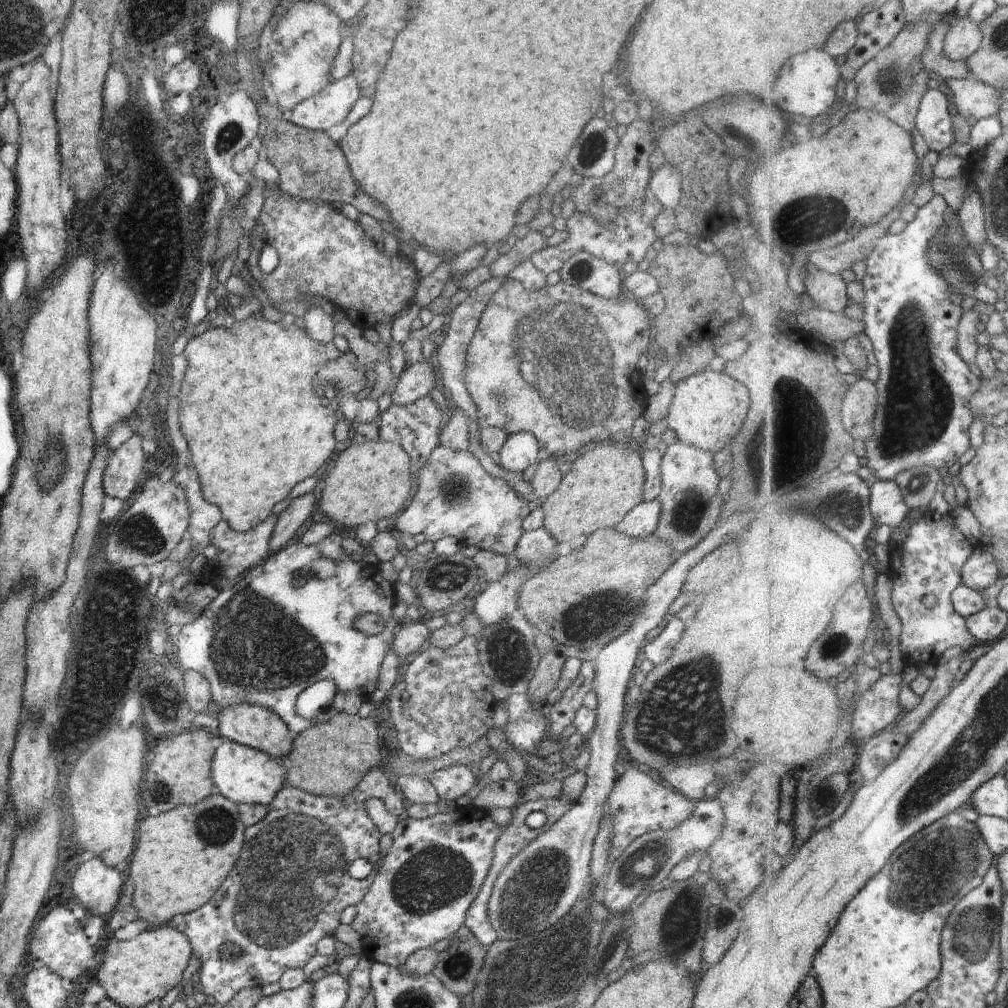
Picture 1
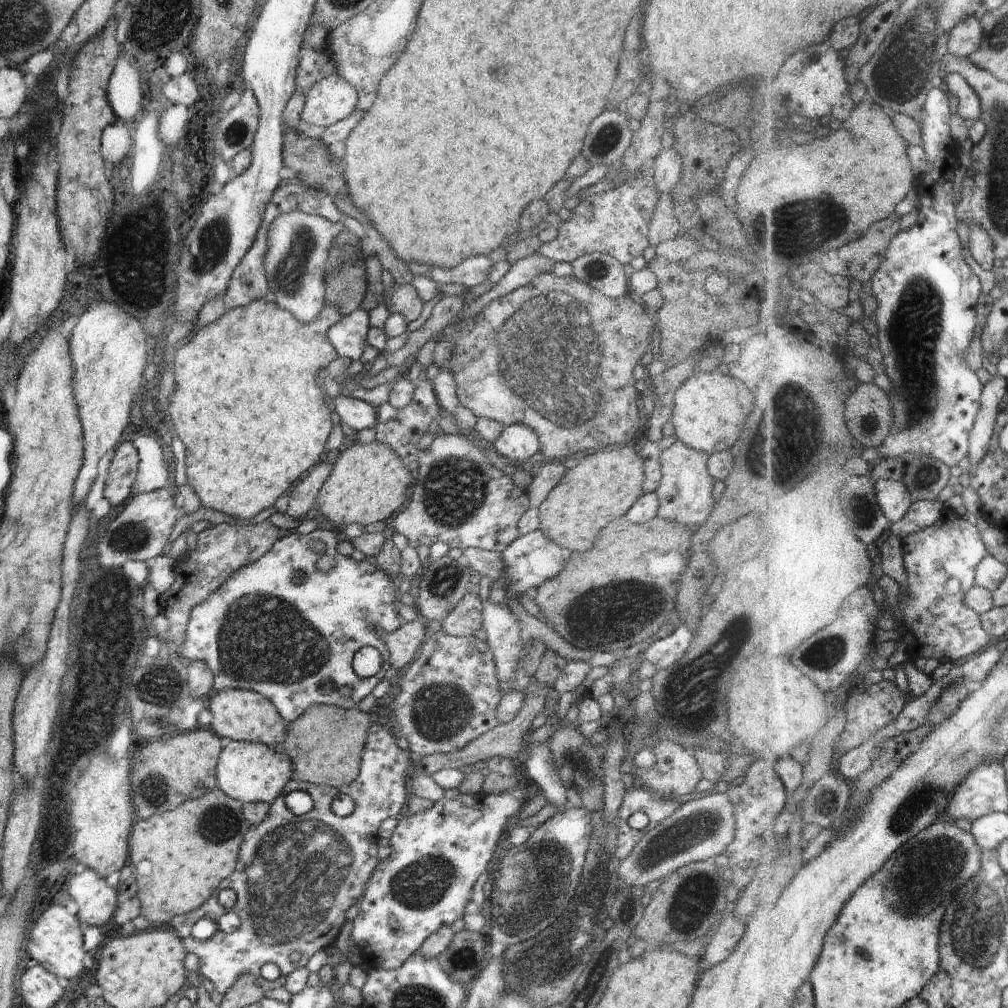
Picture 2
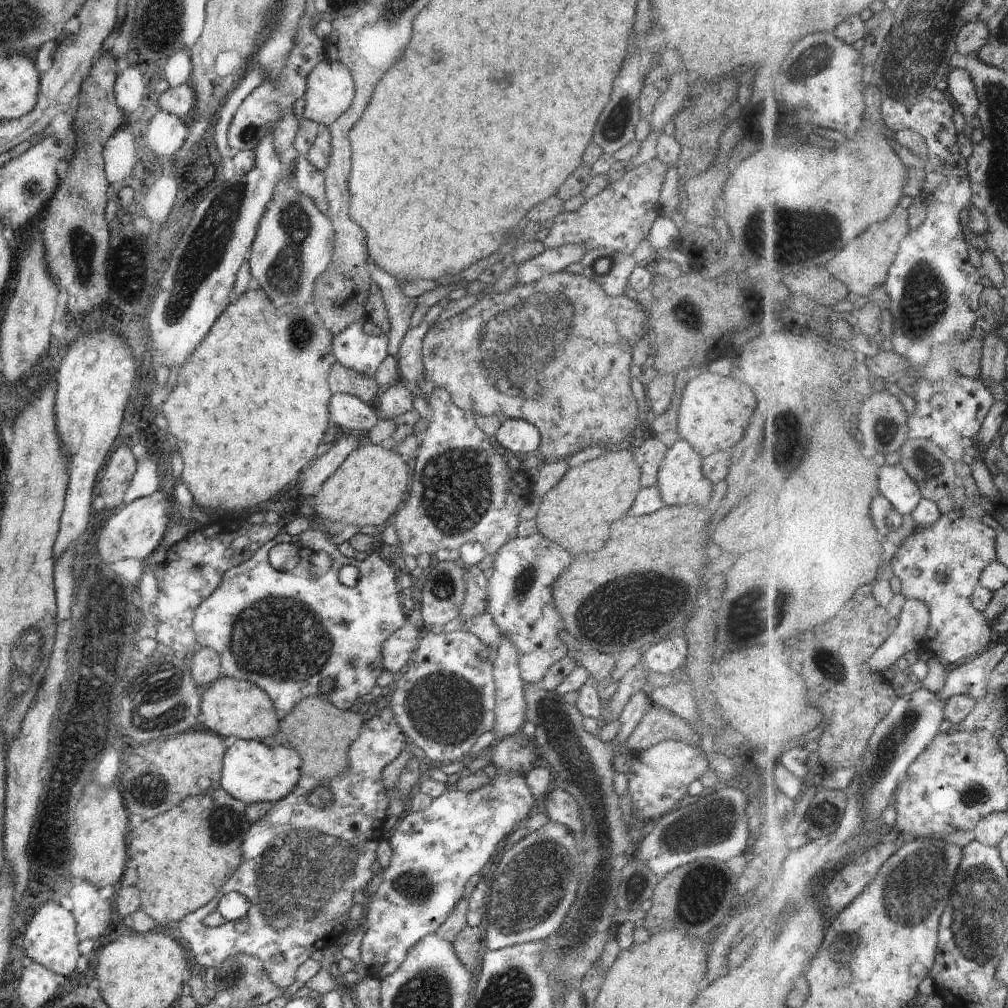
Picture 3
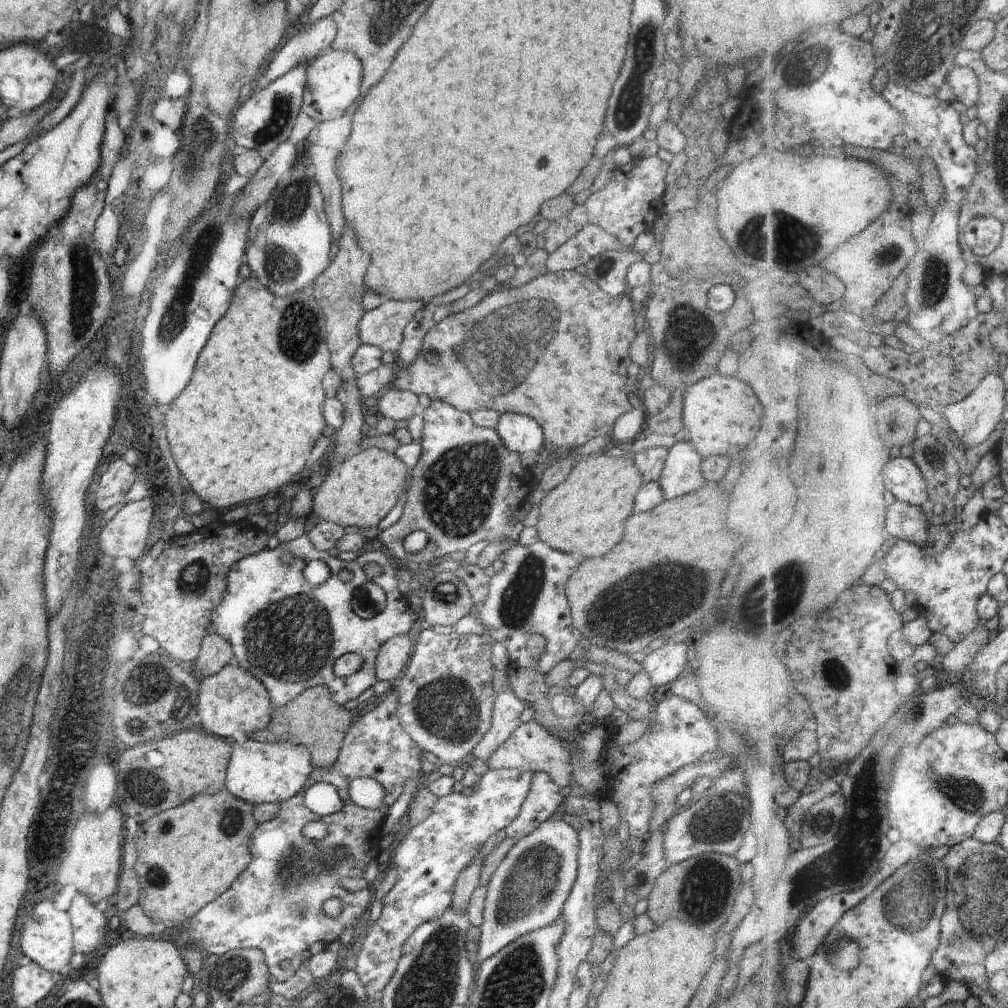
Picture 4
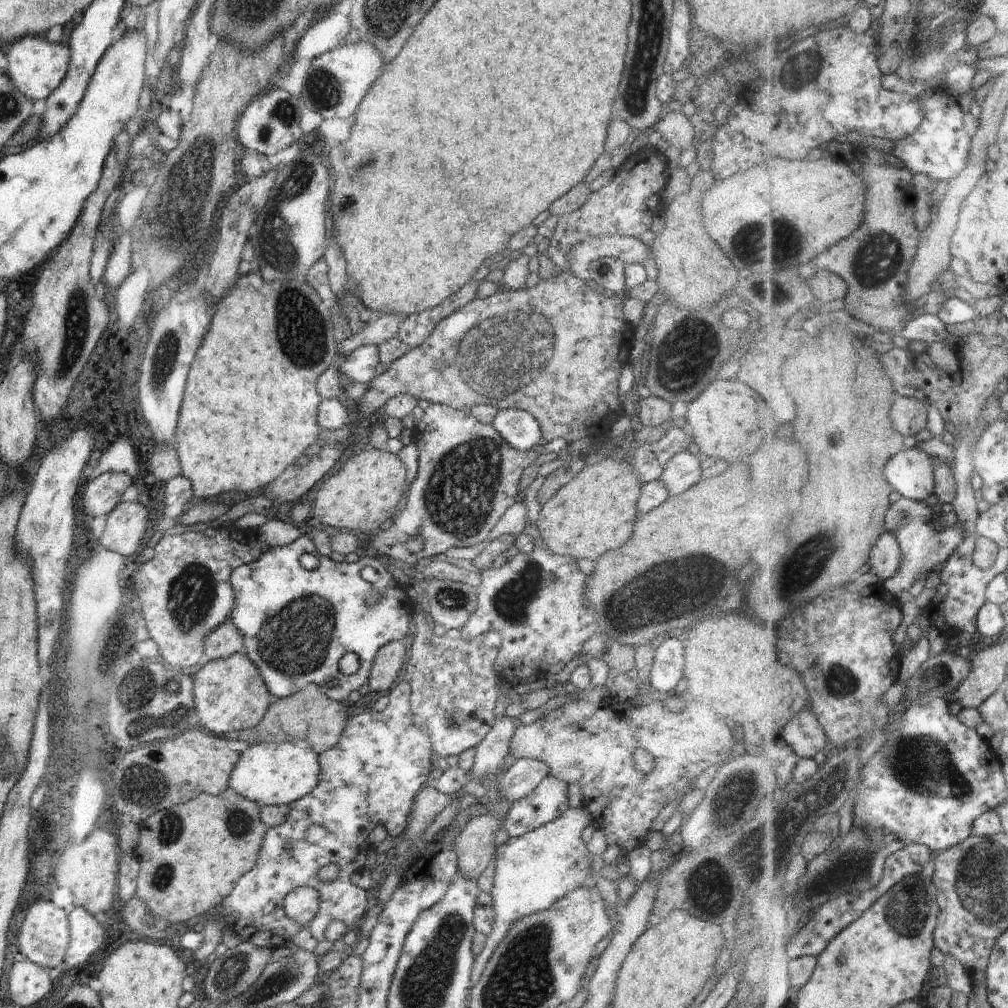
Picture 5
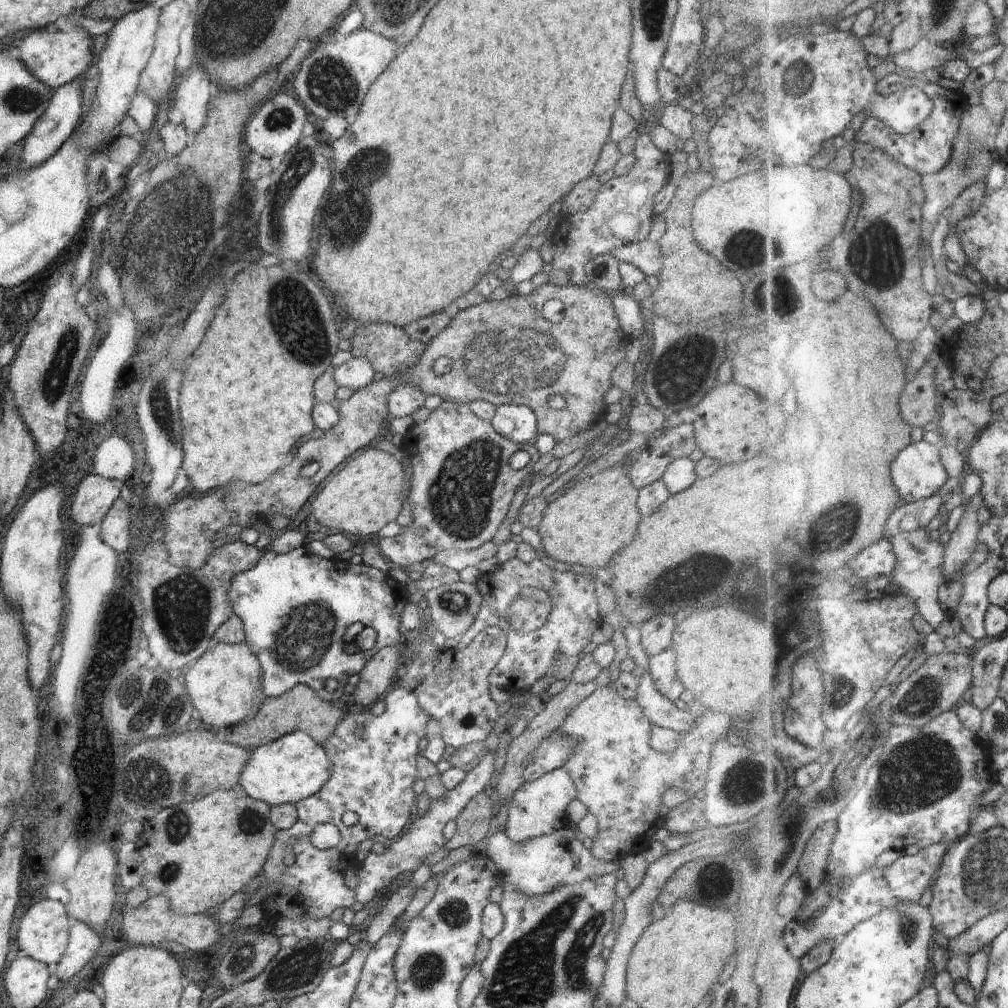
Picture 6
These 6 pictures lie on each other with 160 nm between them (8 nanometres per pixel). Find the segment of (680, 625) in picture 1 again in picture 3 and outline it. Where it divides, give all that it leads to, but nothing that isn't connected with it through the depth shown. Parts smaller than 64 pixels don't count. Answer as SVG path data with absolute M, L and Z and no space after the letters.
M682 633L648 646L642 662L653 673L670 674L685 666L687 654L688 644Z

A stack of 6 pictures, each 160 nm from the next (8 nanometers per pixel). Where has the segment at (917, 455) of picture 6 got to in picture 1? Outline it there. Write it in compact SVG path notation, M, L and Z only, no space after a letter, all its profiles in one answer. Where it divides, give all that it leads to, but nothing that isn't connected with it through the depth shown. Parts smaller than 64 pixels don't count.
M880 479L872 484L873 513L880 525L900 527L912 508L906 502L902 487L896 479Z

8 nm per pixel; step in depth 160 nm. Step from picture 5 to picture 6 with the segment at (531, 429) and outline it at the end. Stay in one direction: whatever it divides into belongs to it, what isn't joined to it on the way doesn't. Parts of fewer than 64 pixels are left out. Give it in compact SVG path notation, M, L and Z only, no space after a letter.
M524 405L498 406L490 422L497 434L518 444L533 444L539 435L537 417Z

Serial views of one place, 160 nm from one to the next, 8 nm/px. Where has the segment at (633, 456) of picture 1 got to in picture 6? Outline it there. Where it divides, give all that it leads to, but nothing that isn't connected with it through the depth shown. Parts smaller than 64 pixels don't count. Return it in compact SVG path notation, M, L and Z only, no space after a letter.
M617 467L608 468L594 476L582 476L582 479L573 485L560 498L548 503L543 512L542 522L537 526L544 553L552 560L568 565L582 565L590 570L596 567L608 569L610 556L629 546L636 537L636 530L642 519L637 504L639 490L632 485L627 471Z

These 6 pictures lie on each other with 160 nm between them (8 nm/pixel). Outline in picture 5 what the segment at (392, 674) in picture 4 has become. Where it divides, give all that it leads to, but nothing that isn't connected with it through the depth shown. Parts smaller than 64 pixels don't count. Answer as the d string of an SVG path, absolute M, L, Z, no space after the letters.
M402 641L389 642L378 650L367 680L371 691L386 692L398 678L408 655Z

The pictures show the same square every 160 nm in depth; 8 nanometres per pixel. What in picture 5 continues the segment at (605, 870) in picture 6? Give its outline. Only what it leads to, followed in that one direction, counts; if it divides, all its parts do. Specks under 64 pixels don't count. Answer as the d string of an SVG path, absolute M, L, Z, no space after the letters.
M580 804L578 808L568 808L564 814L545 826L511 836L506 844L495 850L494 888L490 894L494 922L492 932L486 936L486 945L474 960L471 987L478 983L488 960L496 952L496 946L506 938L514 922L552 908L554 902L582 887L592 871L594 856L588 851L581 835L585 828L593 824L595 823L590 810Z

